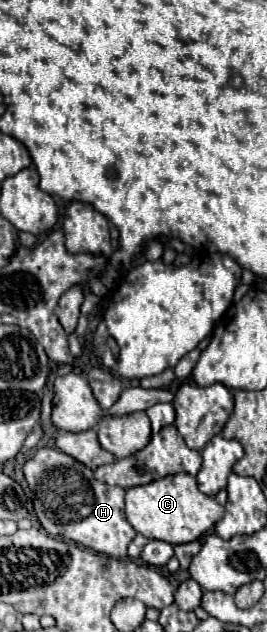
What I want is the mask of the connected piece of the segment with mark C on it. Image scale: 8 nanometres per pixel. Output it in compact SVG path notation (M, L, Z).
M187 472L171 474L153 480L143 486L127 488L125 492L125 514L135 532L147 536L149 540L163 540L169 544L185 544L203 536L215 526L215 522L225 514L225 508L215 500L199 492L195 476Z

